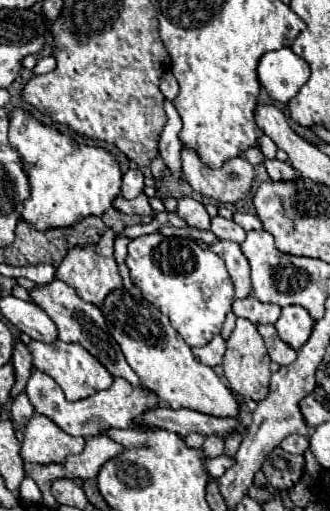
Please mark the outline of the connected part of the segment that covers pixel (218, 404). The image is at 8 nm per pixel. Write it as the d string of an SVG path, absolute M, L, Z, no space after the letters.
M136 286L130 290L120 288L106 296L102 304L102 312L106 316L106 324L120 344L126 362L138 374L144 388L154 392L158 400L168 408L192 408L210 416L238 416L238 402L228 390L228 386L214 374L214 370L206 364L200 364L184 338L170 326L170 320L160 314Z

